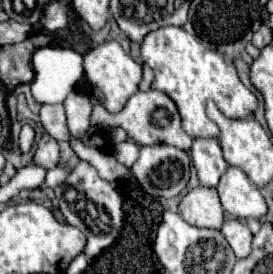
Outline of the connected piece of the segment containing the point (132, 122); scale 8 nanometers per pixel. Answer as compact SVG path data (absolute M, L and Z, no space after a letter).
M147 90L147 92L135 92L127 104L121 108L121 112L107 112L99 100L95 96L89 96L91 104L93 104L93 112L91 112L91 124L97 126L97 128L109 128L109 126L121 126L127 136L131 136L139 146L147 146L147 144L171 144L171 146L177 146L181 150L189 150L191 144L193 144L193 138L189 134L183 132L181 128L181 118L179 118L179 112L177 112L177 106L175 102L159 92L159 90Z

